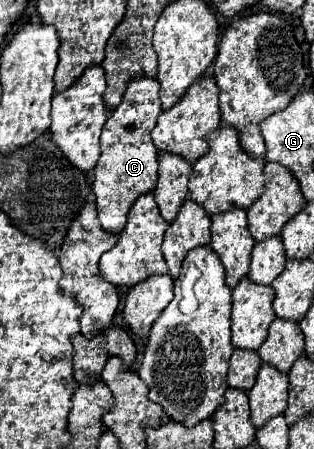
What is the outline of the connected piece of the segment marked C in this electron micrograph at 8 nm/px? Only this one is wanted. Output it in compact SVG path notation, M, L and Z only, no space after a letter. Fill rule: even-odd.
M134 76L128 82L128 88L122 96L122 102L112 110L106 120L100 136L102 154L94 168L92 192L96 194L98 220L108 232L122 232L126 224L126 214L134 200L156 186L158 178L158 150L152 144L150 132L156 126L156 118L162 112L160 108L160 84L150 76Z

